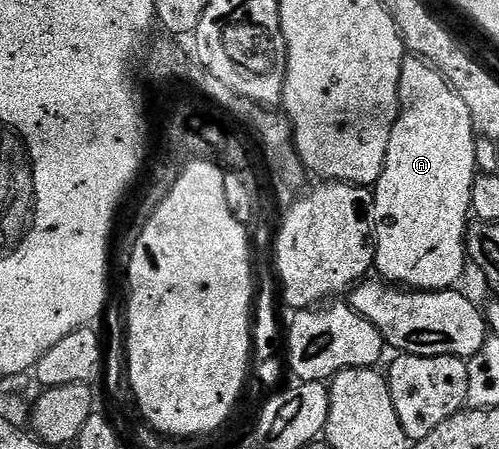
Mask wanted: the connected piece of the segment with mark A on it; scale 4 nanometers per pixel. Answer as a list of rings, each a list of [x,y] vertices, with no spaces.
[[[405,55],[400,79],[400,116],[390,134],[386,162],[374,185],[370,209],[376,249],[374,268],[384,275],[387,283],[422,292],[443,292],[457,287],[466,263],[466,237],[472,211],[470,190],[478,175],[474,154],[477,139],[470,106],[458,98],[444,75],[427,60]]]

